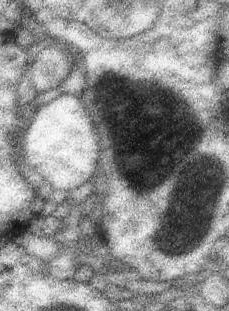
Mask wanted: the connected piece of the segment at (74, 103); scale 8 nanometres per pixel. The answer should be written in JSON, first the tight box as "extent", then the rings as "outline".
{"extent":[23,93,101,193],"outline":[[[63,93],[47,102],[35,112],[31,124],[25,130],[23,156],[27,158],[27,164],[45,178],[53,191],[70,193],[87,182],[93,182],[95,172],[101,170],[99,154],[99,134],[79,94]]]}

